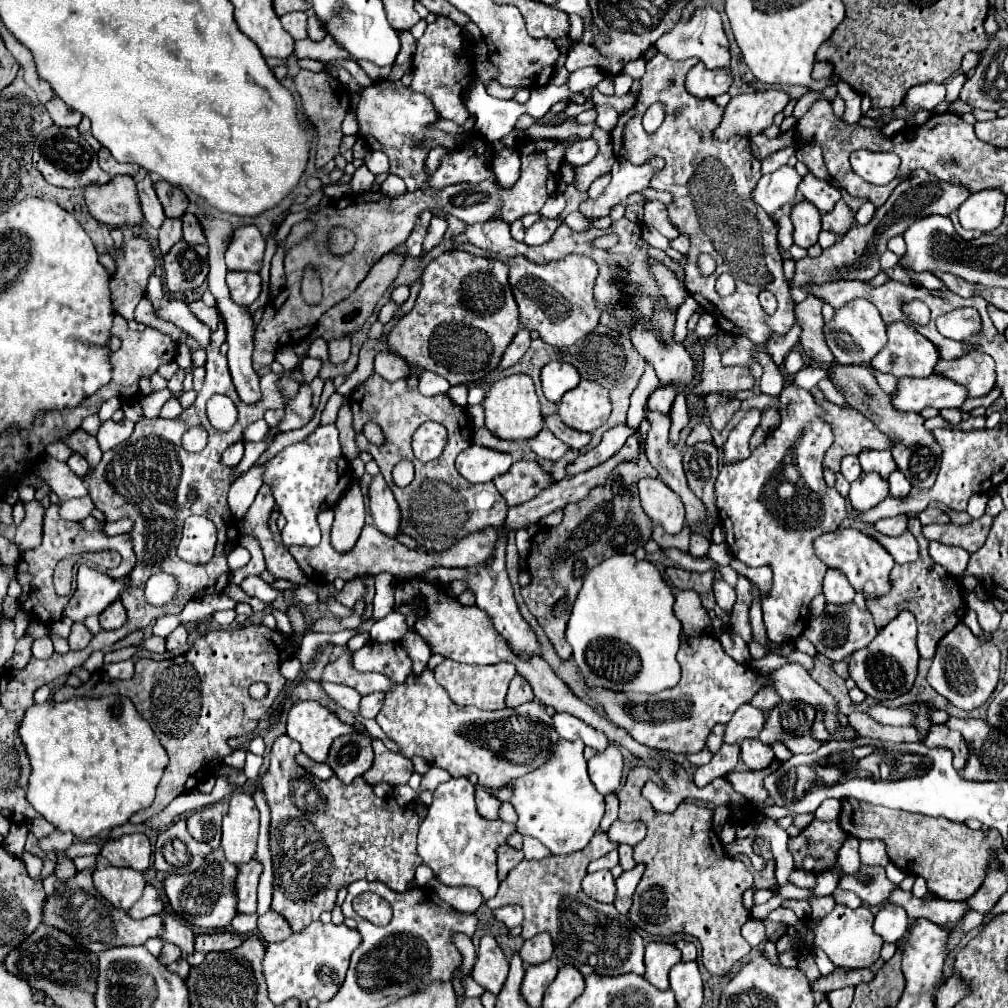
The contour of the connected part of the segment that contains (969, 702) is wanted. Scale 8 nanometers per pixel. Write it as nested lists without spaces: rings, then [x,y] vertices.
[[[959,622],[937,646],[937,654],[927,674],[931,688],[961,710],[975,710],[987,702],[999,682],[999,650],[989,642],[977,640],[971,630]]]

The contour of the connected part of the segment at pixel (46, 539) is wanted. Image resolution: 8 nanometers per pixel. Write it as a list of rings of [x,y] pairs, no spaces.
[[[51,504],[45,510],[43,520],[43,544],[35,550],[29,550],[21,556],[21,562],[17,564],[17,580],[23,586],[23,594],[19,600],[19,606],[31,614],[33,620],[39,620],[43,624],[57,622],[61,618],[61,612],[65,604],[69,602],[69,596],[57,596],[53,588],[53,570],[59,560],[71,556],[71,554],[83,554],[83,552],[101,552],[101,550],[117,550],[121,554],[119,564],[119,578],[125,578],[133,566],[135,566],[135,552],[131,544],[131,534],[119,534],[119,536],[105,536],[99,532],[83,532],[83,526],[79,522],[67,522],[59,516],[59,504]]]

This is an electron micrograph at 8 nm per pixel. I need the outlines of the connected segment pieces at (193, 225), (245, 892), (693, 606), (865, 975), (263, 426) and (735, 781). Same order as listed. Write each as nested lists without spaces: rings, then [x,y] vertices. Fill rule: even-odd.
[[[187,212],[181,220],[183,220],[183,240],[187,244],[205,244],[205,234],[195,214]]]
[[[257,858],[239,866],[239,876],[235,880],[237,900],[239,900],[237,912],[255,914],[255,910],[257,910],[257,884],[259,884],[261,872],[263,872],[263,864]]]
[[[683,590],[683,592],[675,592],[677,600],[675,600],[675,616],[683,626],[683,634],[687,636],[703,636],[709,632],[711,628],[711,618],[707,616],[707,610],[701,604],[701,598],[691,592],[691,590]]]
[[[837,968],[833,974],[823,976],[823,978],[819,978],[817,982],[813,982],[811,988],[827,994],[827,992],[831,992],[831,990],[847,988],[848,986],[855,987],[861,984],[861,982],[871,982],[873,976],[875,976],[875,974],[873,974],[869,968],[863,968],[863,970]]]
[[[259,419],[250,424],[243,433],[244,442],[257,442],[264,439],[269,427],[264,419]]]
[[[777,762],[757,772],[729,772],[725,780],[733,786],[735,792],[743,794],[749,802],[763,802],[768,798],[768,792],[764,789],[765,776],[771,774],[777,768]]]

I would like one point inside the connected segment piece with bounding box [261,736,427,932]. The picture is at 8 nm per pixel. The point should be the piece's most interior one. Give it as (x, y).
(324, 835)

